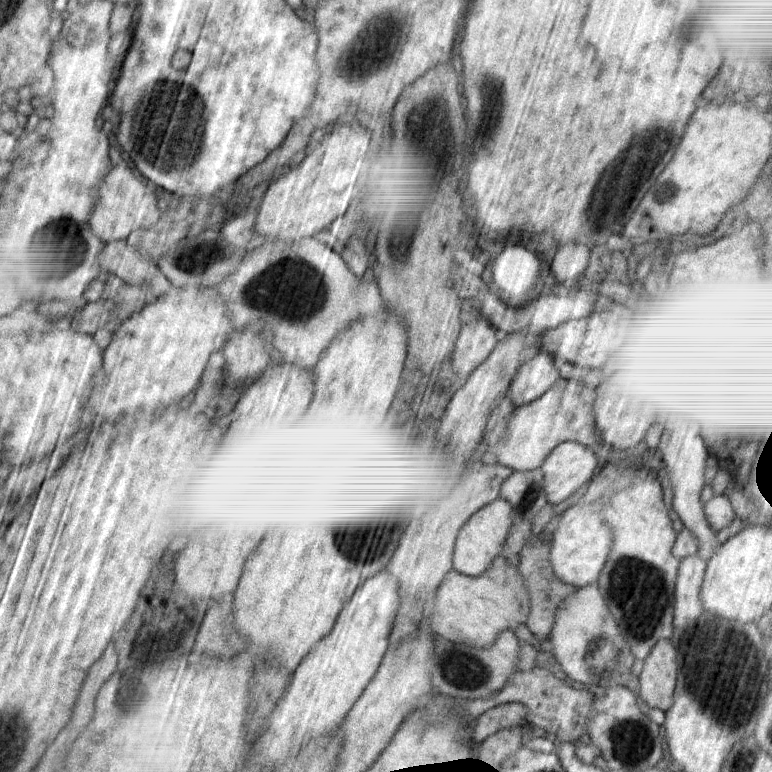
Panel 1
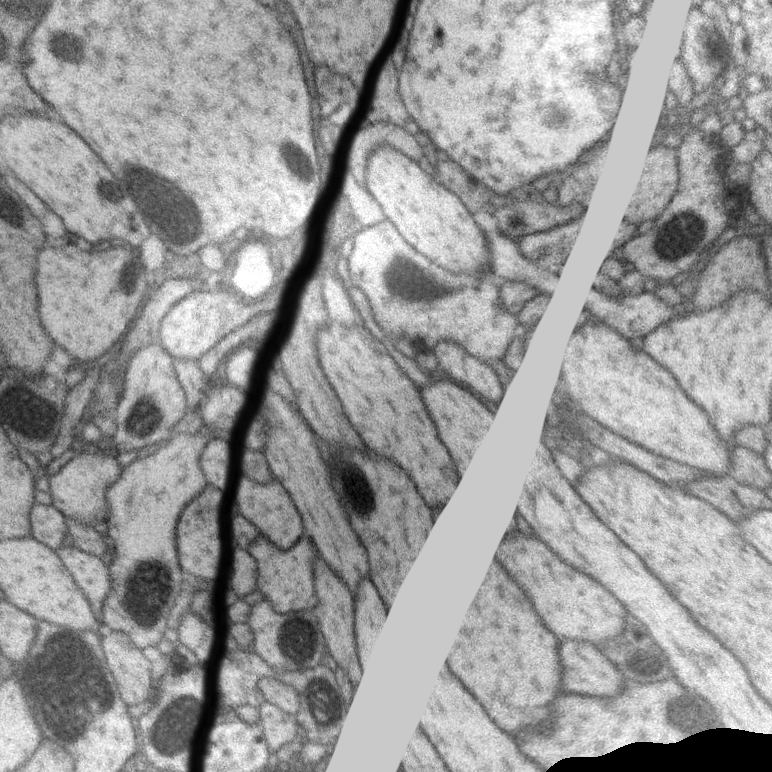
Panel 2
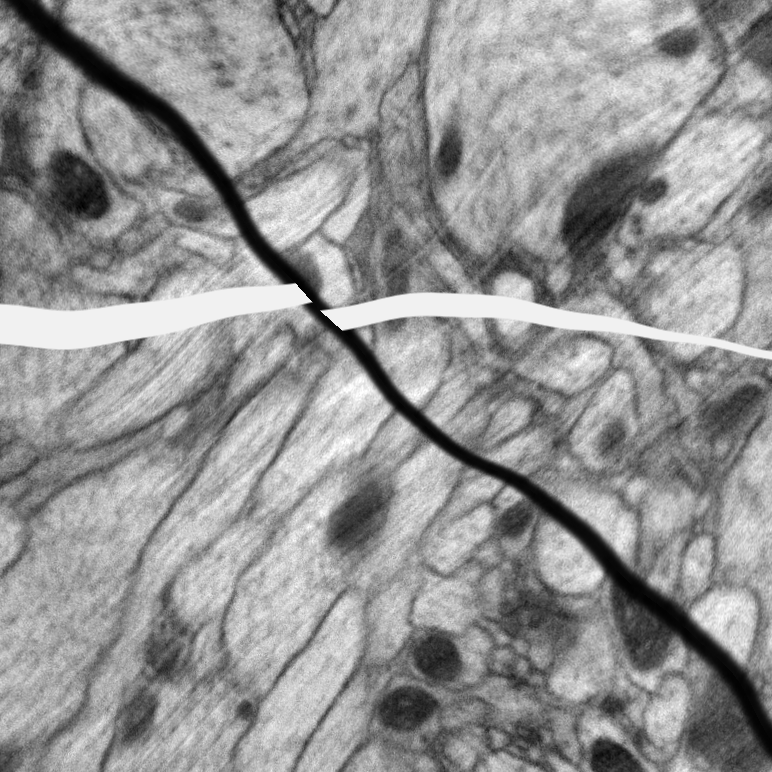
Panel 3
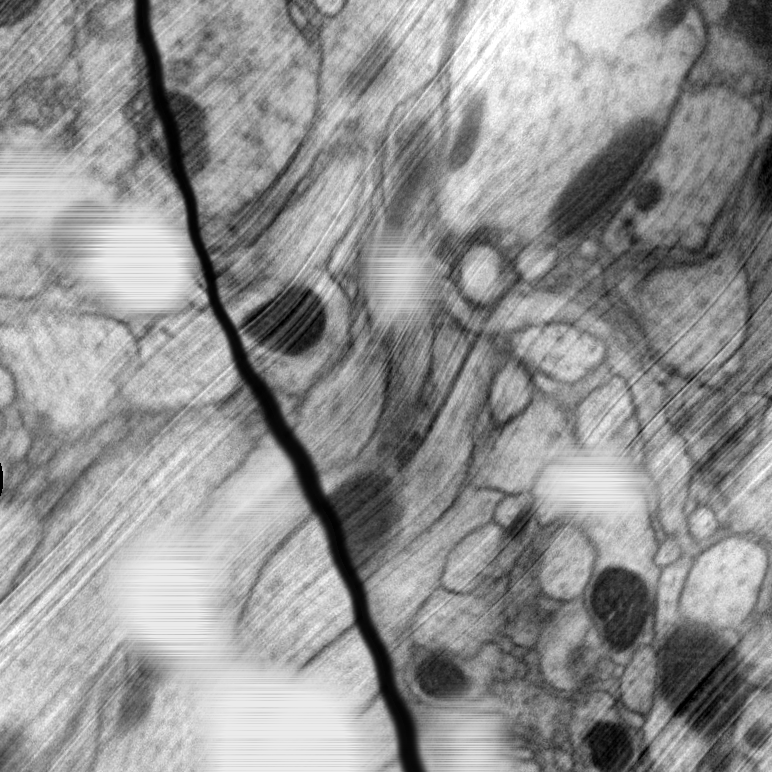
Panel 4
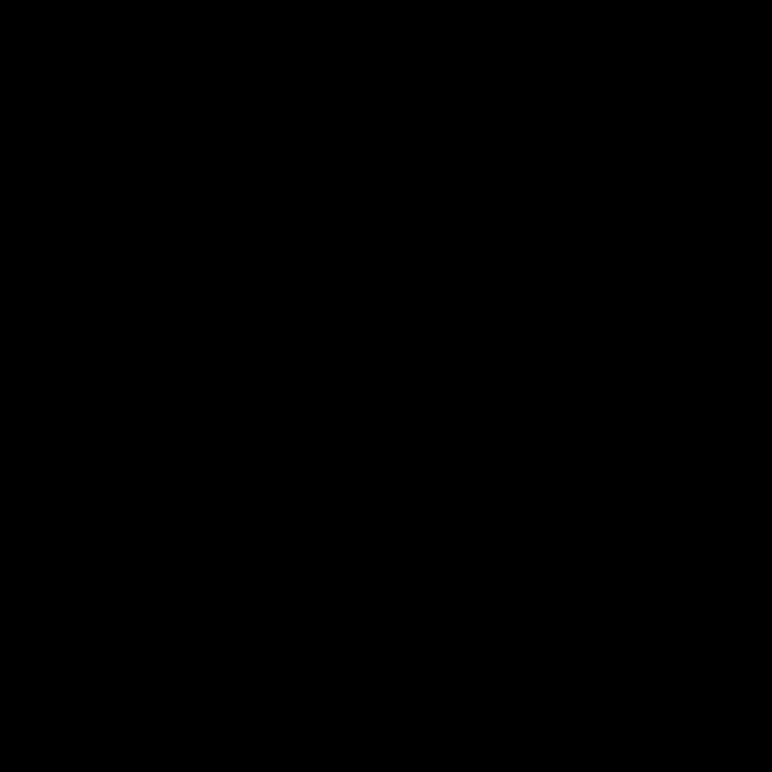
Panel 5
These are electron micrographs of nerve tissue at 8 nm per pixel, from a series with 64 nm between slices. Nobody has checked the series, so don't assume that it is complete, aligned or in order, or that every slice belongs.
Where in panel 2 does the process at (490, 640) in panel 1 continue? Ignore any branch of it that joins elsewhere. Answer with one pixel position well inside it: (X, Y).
(289, 581)

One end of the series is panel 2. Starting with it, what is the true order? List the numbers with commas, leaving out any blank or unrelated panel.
2, 3, 4, 1

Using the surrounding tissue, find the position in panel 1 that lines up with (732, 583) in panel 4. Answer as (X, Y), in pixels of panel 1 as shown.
(752, 577)

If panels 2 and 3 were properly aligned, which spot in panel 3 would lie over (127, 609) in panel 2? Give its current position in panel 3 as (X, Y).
(664, 642)

